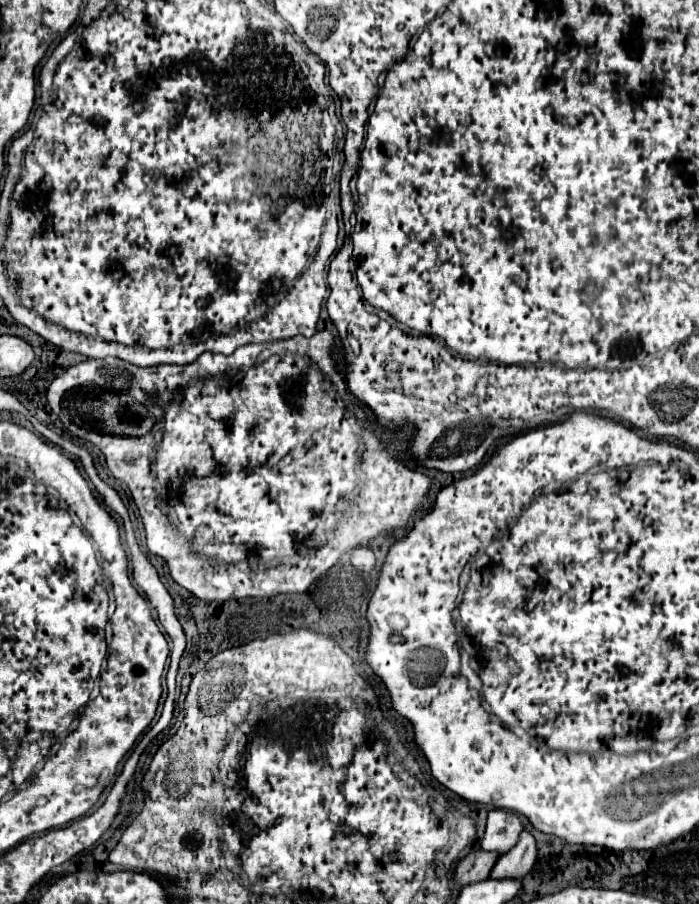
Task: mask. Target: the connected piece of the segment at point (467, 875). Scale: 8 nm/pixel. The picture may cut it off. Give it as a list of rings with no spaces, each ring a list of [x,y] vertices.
[[[474,850],[470,854],[466,854],[460,864],[456,866],[456,872],[452,876],[456,886],[468,886],[472,882],[480,882],[484,878],[488,878],[494,862],[498,860],[498,856],[494,852],[482,852],[482,850]]]

